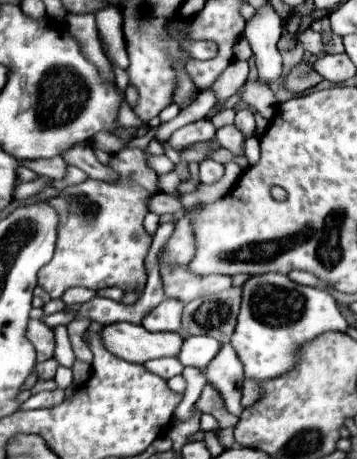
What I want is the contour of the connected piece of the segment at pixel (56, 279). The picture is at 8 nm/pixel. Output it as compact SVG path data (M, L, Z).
M124 149L111 157L109 166L116 169L120 175L118 183L104 183L96 179L88 179L80 185L64 187L56 197L50 197L48 203L58 213L58 239L54 257L38 271L38 285L52 297L60 299L66 289L72 287L86 287L86 289L106 289L106 287L120 287L122 291L128 289L142 289L146 285L146 269L144 259L150 249L152 237L144 231L142 221L148 213L146 201L158 191L156 189L156 173L146 167L148 153L140 149Z

